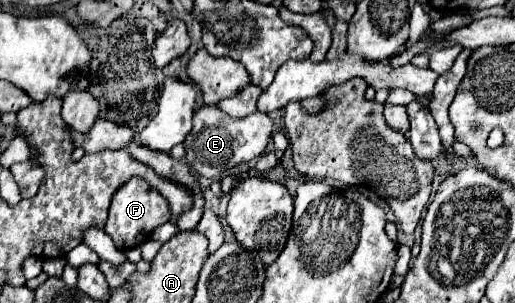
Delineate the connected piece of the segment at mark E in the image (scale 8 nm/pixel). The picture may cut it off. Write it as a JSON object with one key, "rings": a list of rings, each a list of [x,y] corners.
{"rings":[[[204,105],[194,115],[194,127],[186,137],[186,161],[202,177],[213,178],[242,161],[260,157],[274,131],[274,121],[266,113],[252,113],[242,119],[230,119],[218,107]]]}

